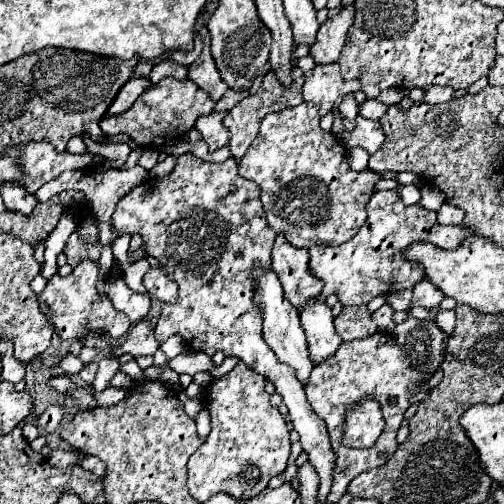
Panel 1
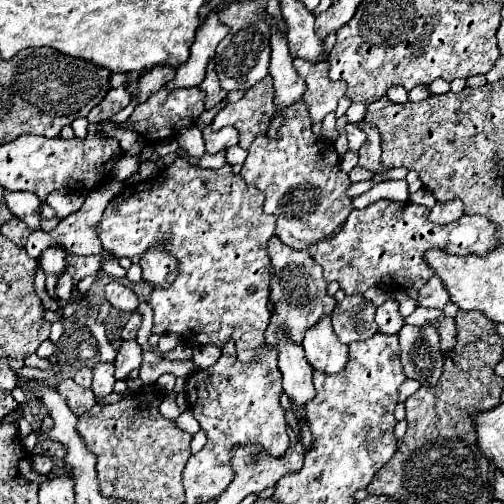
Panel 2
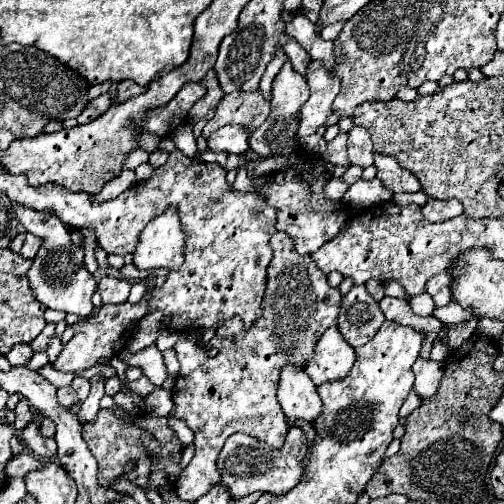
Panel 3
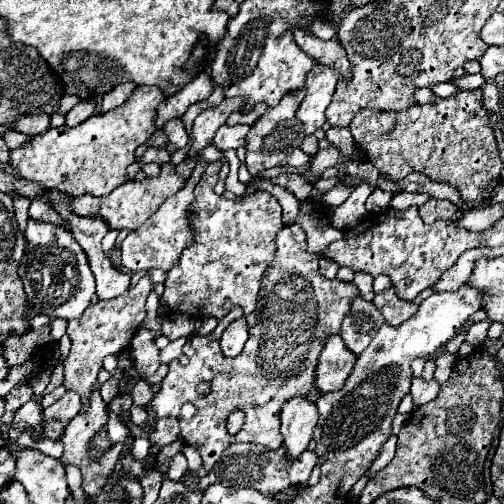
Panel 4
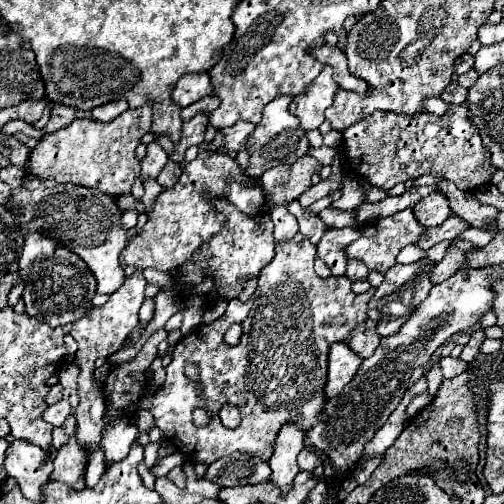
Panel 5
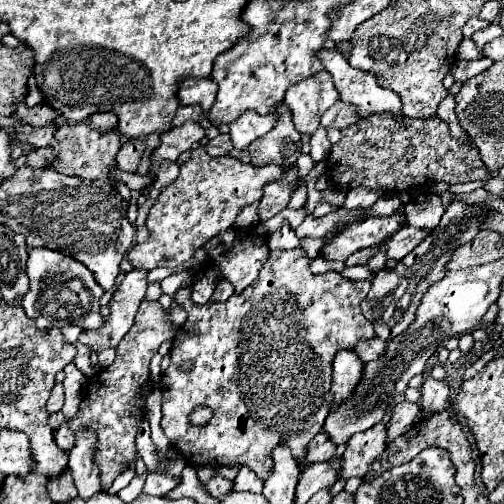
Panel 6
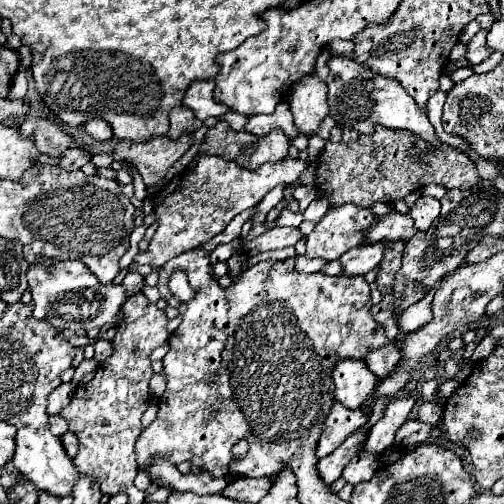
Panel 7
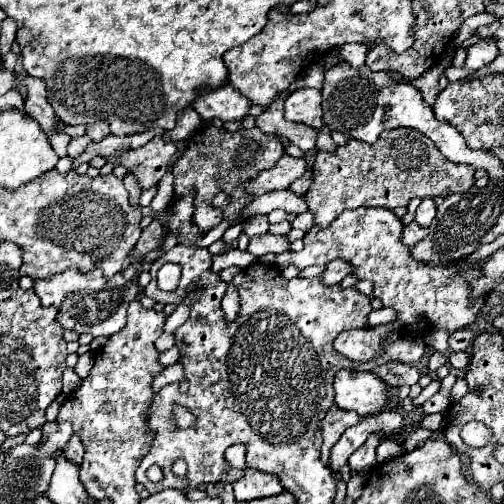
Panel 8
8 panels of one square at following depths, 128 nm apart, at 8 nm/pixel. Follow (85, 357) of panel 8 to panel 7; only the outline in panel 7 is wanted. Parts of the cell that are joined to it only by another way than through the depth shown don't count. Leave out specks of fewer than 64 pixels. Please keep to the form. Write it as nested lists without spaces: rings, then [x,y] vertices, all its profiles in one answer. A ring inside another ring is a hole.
[[[92,358],[92,360],[82,360],[82,364],[76,368],[76,374],[74,374],[74,384],[84,384],[88,382],[94,374],[96,374],[96,368],[98,368],[98,362]]]

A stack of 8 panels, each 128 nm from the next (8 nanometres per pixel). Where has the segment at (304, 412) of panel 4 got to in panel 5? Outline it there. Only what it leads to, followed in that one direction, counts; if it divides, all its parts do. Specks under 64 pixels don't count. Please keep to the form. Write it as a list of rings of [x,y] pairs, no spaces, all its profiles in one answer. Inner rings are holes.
[[[286,422],[278,432],[274,454],[268,462],[272,468],[270,482],[274,482],[282,492],[288,492],[292,488],[294,476],[300,472],[296,464],[296,456],[304,448],[304,438],[306,432],[296,422]]]

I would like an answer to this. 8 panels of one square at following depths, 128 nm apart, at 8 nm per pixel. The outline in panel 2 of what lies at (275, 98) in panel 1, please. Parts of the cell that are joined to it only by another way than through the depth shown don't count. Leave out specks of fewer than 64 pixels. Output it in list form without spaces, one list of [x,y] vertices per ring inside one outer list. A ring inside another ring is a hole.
[[[266,76],[256,86],[252,86],[242,100],[220,110],[212,122],[212,128],[220,130],[224,126],[234,126],[240,132],[240,144],[246,150],[260,132],[266,132],[274,114],[272,76]]]

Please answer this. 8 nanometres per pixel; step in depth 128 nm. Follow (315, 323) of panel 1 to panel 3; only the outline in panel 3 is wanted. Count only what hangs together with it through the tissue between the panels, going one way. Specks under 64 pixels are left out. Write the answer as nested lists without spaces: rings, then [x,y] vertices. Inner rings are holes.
[[[330,326],[314,346],[314,356],[306,364],[314,384],[324,380],[342,380],[354,364],[354,348],[340,336],[336,326]]]

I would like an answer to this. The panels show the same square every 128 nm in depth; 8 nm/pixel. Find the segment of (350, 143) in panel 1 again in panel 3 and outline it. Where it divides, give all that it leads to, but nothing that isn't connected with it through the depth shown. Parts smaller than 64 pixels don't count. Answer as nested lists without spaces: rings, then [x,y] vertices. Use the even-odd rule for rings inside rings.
[[[376,154],[374,158],[376,166],[376,178],[380,178],[392,192],[420,192],[420,182],[416,176],[412,176],[408,170],[404,170],[400,164],[396,164],[394,158],[382,158],[382,154]]]

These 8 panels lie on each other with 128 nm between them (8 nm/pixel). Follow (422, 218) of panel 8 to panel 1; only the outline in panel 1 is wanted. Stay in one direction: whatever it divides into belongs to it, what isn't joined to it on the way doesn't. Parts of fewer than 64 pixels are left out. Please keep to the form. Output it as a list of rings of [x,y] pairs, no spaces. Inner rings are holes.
[[[442,204],[442,208],[438,210],[438,220],[440,220],[440,224],[458,226],[464,220],[464,210],[462,208],[456,208],[452,204]]]

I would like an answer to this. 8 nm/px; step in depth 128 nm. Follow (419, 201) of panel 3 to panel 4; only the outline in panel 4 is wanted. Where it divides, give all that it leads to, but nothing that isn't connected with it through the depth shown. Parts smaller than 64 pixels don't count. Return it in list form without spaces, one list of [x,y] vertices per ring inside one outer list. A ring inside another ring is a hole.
[[[400,192],[394,194],[390,200],[390,206],[398,208],[398,210],[408,210],[410,206],[422,206],[426,202],[426,196],[422,193]]]

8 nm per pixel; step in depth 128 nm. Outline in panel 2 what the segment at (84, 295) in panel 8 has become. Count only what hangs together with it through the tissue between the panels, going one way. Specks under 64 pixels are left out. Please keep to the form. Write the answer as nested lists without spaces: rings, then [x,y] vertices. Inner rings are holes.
[[[4,192],[4,202],[16,218],[28,224],[28,228],[38,230],[38,224],[40,224],[38,196],[32,196],[32,192]],[[60,246],[46,248],[40,256],[40,266],[46,274],[58,274],[66,268],[66,252]]]

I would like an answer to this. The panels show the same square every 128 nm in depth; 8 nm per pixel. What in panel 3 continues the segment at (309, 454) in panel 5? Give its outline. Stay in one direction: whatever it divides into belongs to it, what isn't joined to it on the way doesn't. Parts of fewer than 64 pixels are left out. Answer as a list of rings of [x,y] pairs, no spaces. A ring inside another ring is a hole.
[[[292,426],[286,442],[282,448],[274,450],[264,442],[258,442],[256,438],[250,438],[246,434],[232,434],[218,458],[218,466],[222,466],[222,482],[228,488],[228,492],[232,494],[232,498],[240,500],[248,494],[254,492],[272,492],[272,494],[282,494],[292,490],[304,472],[304,452],[308,450],[308,440],[304,436],[304,432],[298,426]]]

